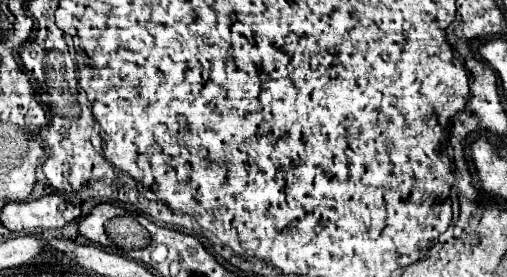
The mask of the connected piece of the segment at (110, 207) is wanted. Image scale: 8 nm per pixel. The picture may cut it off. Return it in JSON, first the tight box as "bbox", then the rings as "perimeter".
{"bbox":[78,204,126,246],"perimeter":[[[98,204],[82,222],[78,224],[78,232],[86,236],[90,242],[100,246],[112,246],[110,238],[104,232],[104,224],[116,216],[124,216],[126,210],[114,206],[114,204]]]}

